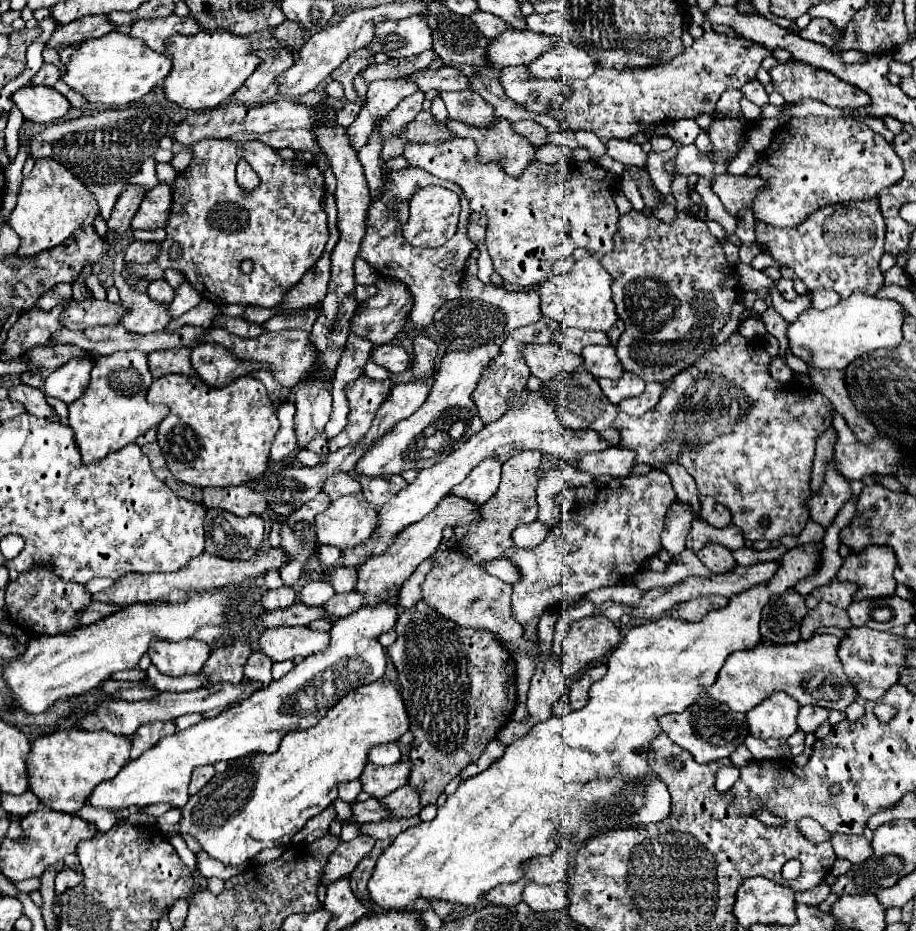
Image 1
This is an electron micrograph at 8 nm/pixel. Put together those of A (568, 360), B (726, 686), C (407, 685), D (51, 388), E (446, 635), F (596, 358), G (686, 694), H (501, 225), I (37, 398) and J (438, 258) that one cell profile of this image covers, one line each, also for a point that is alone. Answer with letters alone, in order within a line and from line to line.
A
B
C E
D
F
G
H
I
J

